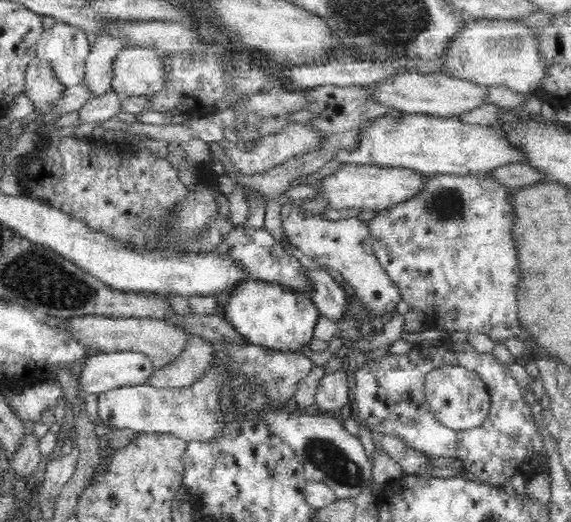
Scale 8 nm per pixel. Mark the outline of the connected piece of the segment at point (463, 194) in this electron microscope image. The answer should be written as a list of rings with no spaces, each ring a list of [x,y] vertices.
[[[434,174],[422,194],[377,211],[370,220],[376,257],[402,291],[403,301],[410,308],[428,314],[440,330],[484,333],[498,343],[522,336],[518,310],[522,268],[512,234],[516,226],[514,191],[490,176]]]

